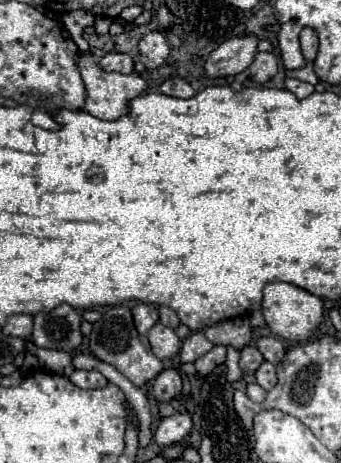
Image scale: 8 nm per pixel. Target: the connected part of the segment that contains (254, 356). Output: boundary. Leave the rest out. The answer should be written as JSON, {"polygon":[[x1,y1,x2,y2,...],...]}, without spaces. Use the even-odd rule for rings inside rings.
{"polygon":[[244,346,240,350,240,368,242,372,256,372,258,366,262,364,264,356,260,354,260,350,256,346]]}

